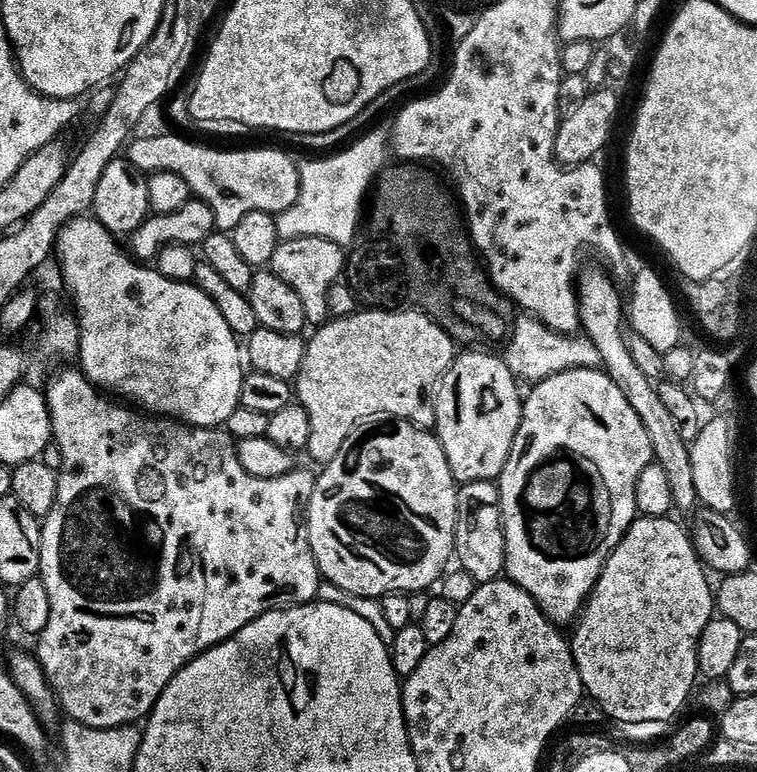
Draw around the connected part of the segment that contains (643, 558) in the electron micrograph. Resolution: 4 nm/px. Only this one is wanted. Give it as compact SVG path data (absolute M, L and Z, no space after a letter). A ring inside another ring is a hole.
M640 516L628 527L628 532L622 542L616 547L611 558L606 562L602 574L596 580L596 588L575 625L576 637L571 637L572 656L576 659L576 669L580 671L580 681L584 683L585 693L600 704L609 721L617 720L620 724L664 724L672 720L684 708L692 687L698 681L699 640L702 638L706 626L714 619L714 588L708 585L709 573L706 571L696 547L693 537L680 524L675 524L672 518L662 516Z

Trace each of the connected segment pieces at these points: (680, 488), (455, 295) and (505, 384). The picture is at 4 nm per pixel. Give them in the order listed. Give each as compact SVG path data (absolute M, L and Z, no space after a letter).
M585 267L578 277L580 325L583 335L598 348L604 362L603 369L618 386L618 390L626 394L626 402L634 406L634 414L642 418L642 426L646 426L646 434L650 434L654 463L662 466L662 470L666 470L666 479L670 481L673 509L677 513L679 511L695 513L700 499L694 486L694 466L690 466L689 441L682 438L673 415L666 410L665 403L659 397L660 388L649 376L642 374L642 370L638 370L638 362L634 362L630 336L626 331L625 297L620 297L619 286L607 276L609 273L603 267L600 268Z
M400 162L397 168L388 166L381 171L378 179L374 184L374 195L370 200L370 208L372 204L372 213L367 213L366 223L363 225L362 231L359 233L358 239L351 245L352 253L348 256L348 276L347 283L352 285L356 291L357 297L361 301L364 300L365 305L371 306L376 310L419 310L425 312L433 320L439 322L449 336L460 346L492 346L488 344L496 344L507 341L513 330L513 325L518 319L517 309L511 300L504 293L496 289L496 285L492 283L492 277L488 275L485 265L478 259L478 253L472 243L472 237L466 227L466 220L463 215L460 216L456 212L448 212L448 196L444 193L444 188L440 185L440 180L432 172L427 172L427 167L421 166L416 162Z
M464 350L453 360L444 379L438 385L434 396L436 406L435 435L440 438L450 470L460 484L482 482L483 480L499 481L502 470L510 458L514 438L518 434L520 419L524 413L521 385L507 368L505 361L498 355L491 356L488 350Z

